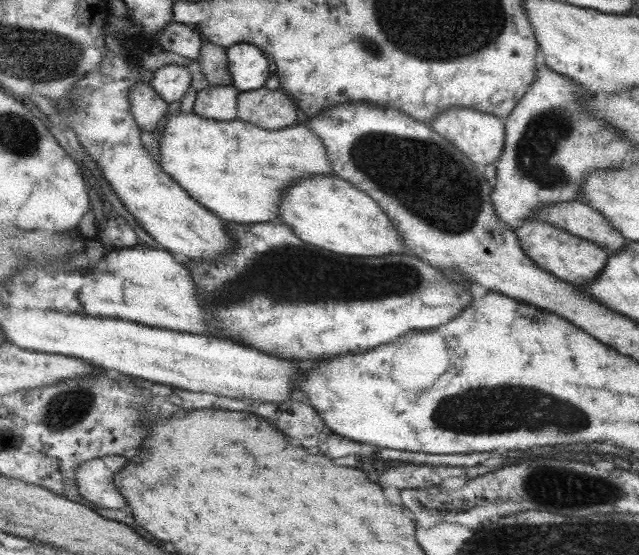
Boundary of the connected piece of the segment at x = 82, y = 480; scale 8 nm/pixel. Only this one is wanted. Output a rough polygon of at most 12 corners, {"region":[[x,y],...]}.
{"region":[[123,456],[79,464],[75,485],[95,510],[123,509],[112,482]]}

